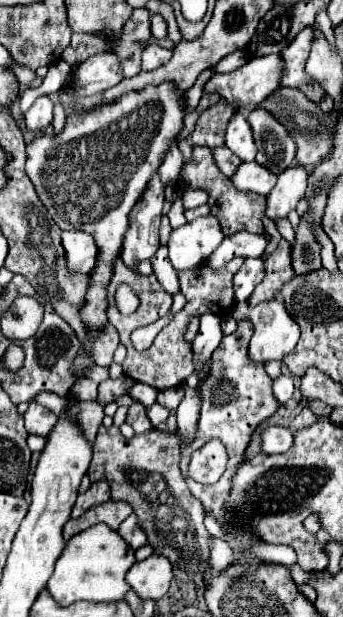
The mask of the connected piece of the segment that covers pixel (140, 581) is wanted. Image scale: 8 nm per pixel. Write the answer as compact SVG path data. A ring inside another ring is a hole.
M153 554L141 562L135 562L127 572L127 584L143 600L161 600L173 578L173 566L165 556Z

